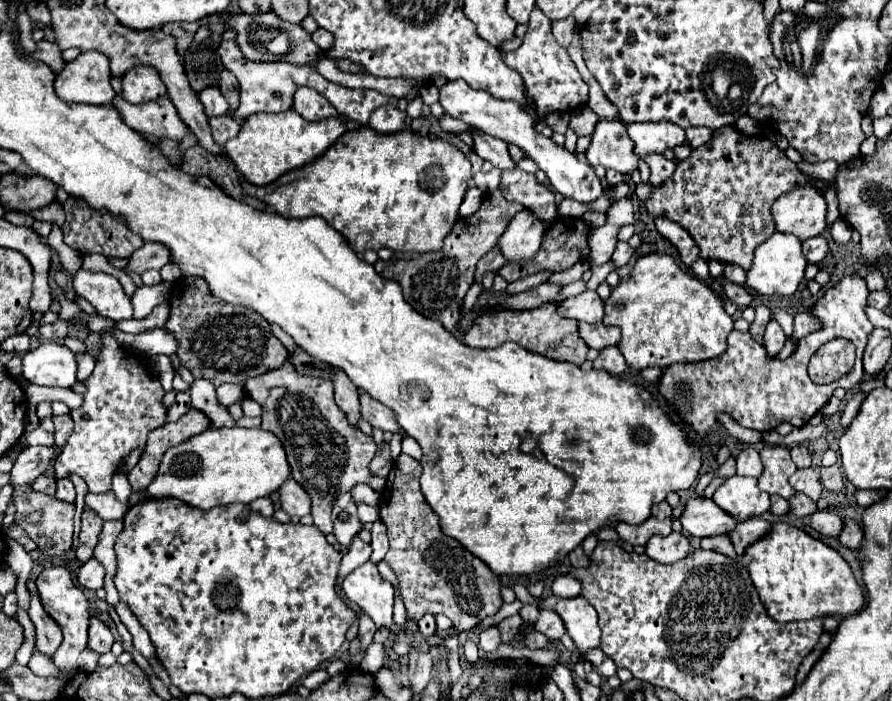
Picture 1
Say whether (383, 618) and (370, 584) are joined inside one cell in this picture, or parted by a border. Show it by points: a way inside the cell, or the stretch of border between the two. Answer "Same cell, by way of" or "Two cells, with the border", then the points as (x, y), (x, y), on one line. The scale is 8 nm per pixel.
Same cell, by way of (377, 611)

